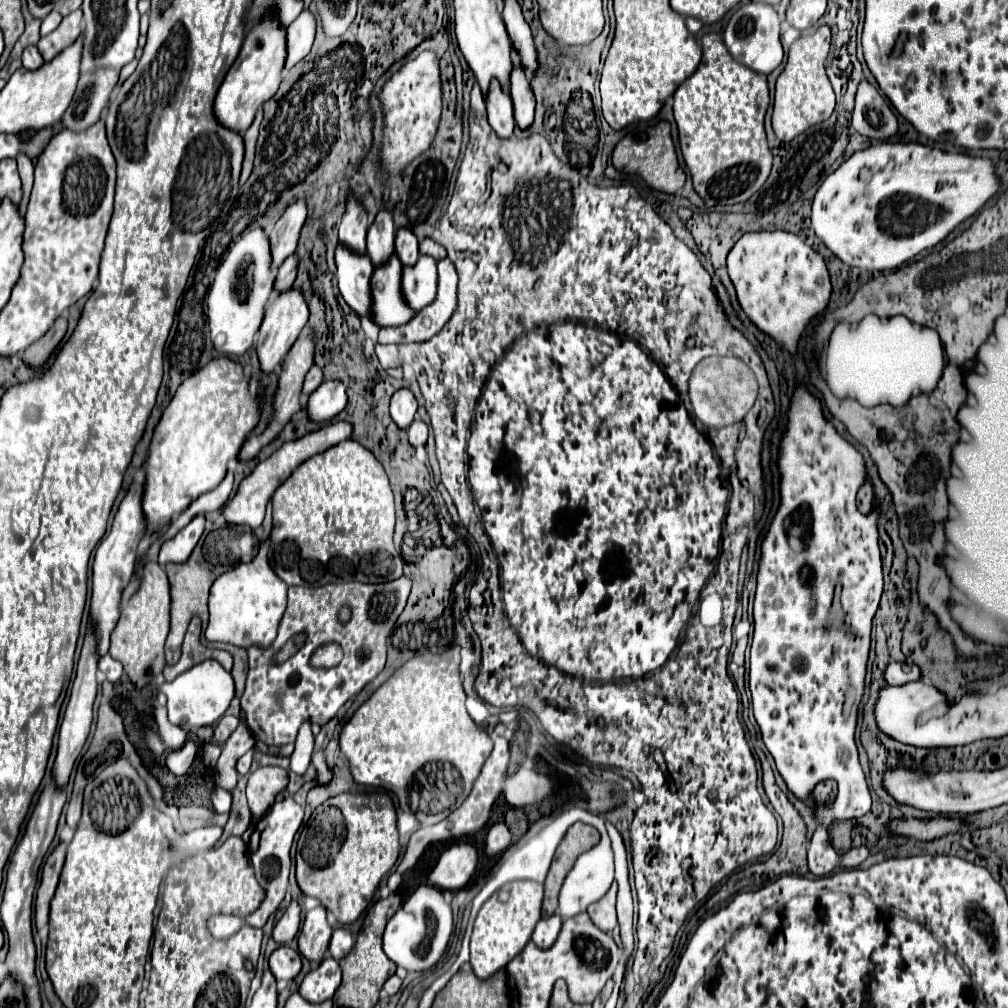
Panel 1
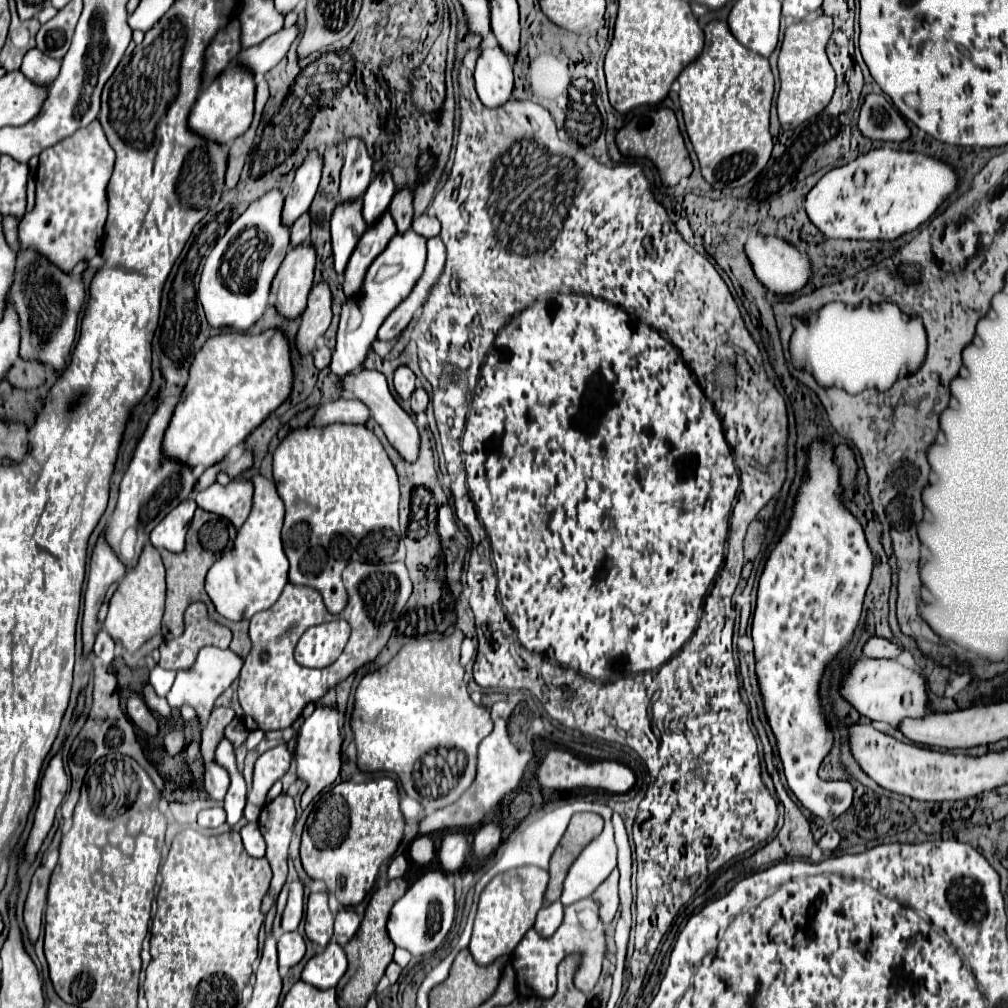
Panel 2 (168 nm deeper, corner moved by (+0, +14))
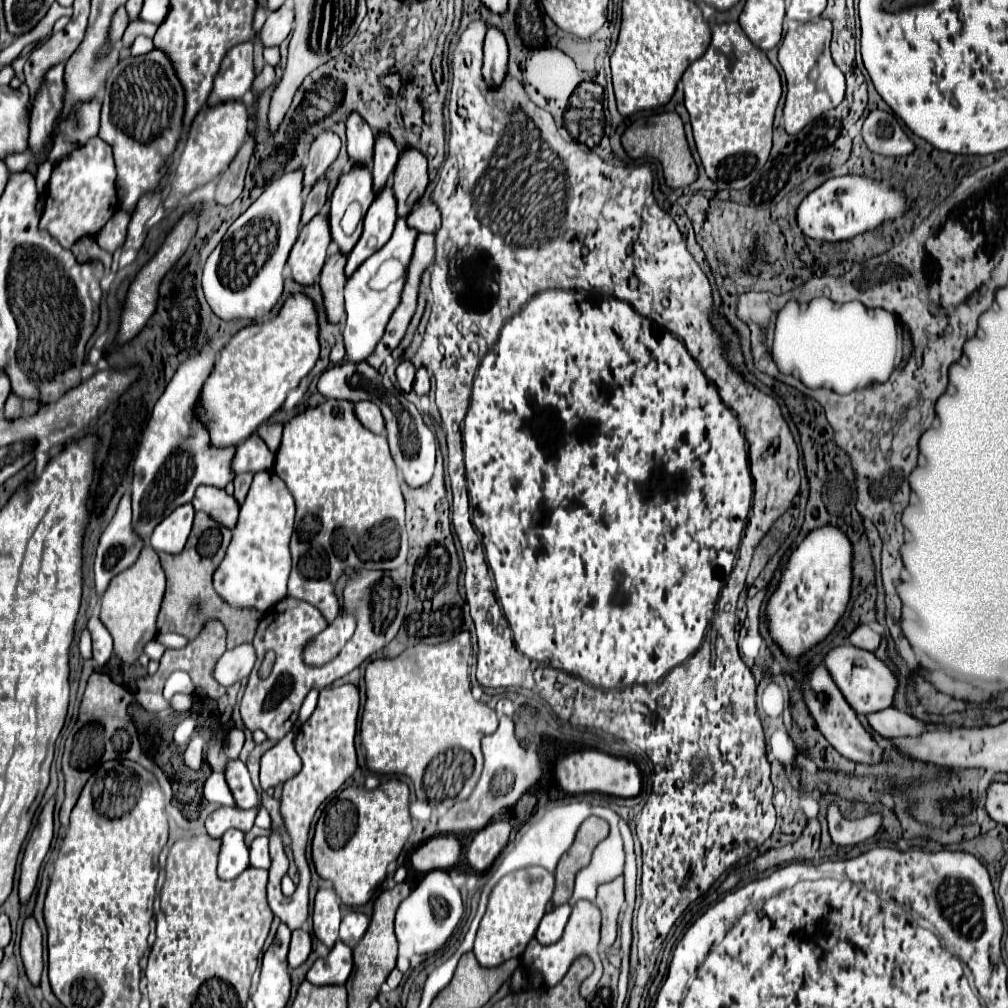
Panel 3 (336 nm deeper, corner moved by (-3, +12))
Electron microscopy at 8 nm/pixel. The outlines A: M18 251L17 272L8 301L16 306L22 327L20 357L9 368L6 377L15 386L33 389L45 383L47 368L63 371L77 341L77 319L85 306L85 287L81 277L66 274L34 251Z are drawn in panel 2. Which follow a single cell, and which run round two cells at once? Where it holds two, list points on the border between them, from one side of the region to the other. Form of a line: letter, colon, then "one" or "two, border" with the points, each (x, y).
A: two, border (20, 357), (38, 359), (46, 368)

